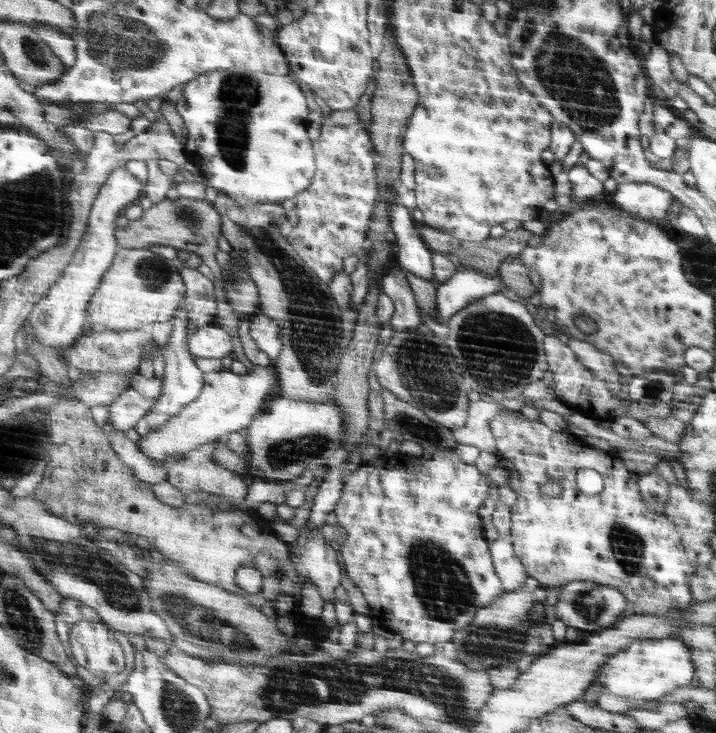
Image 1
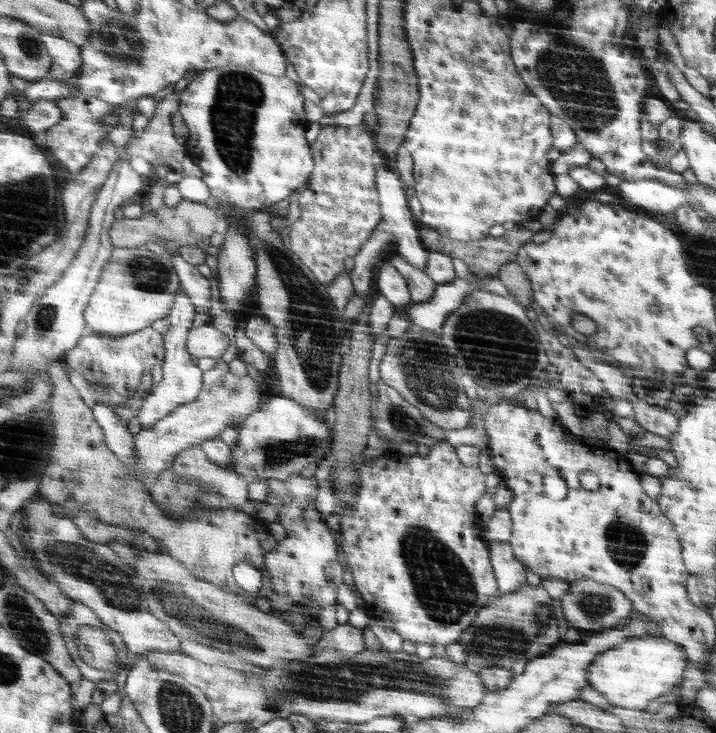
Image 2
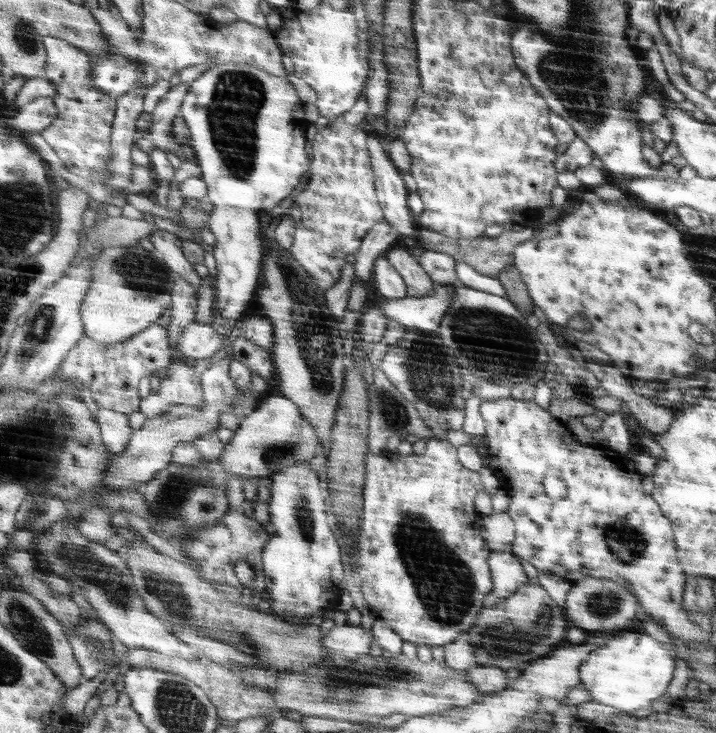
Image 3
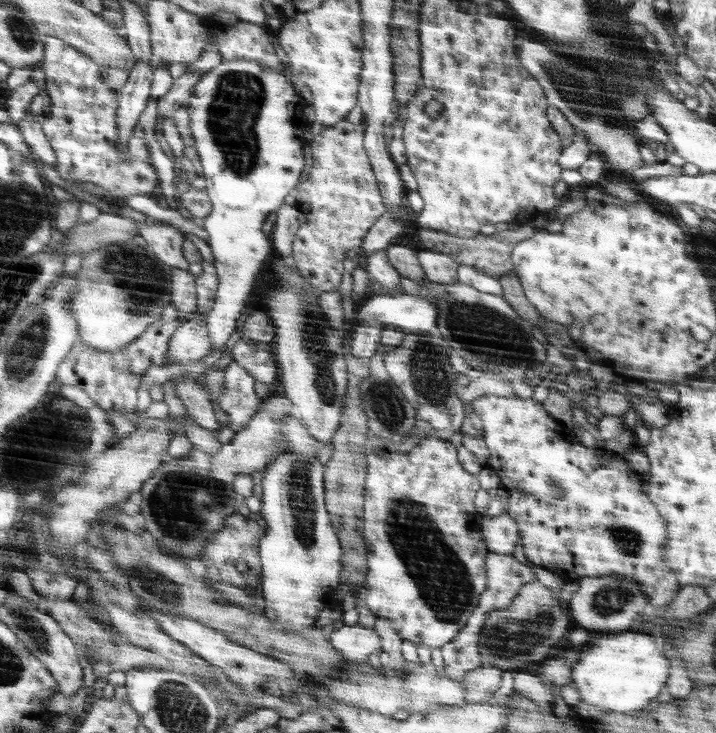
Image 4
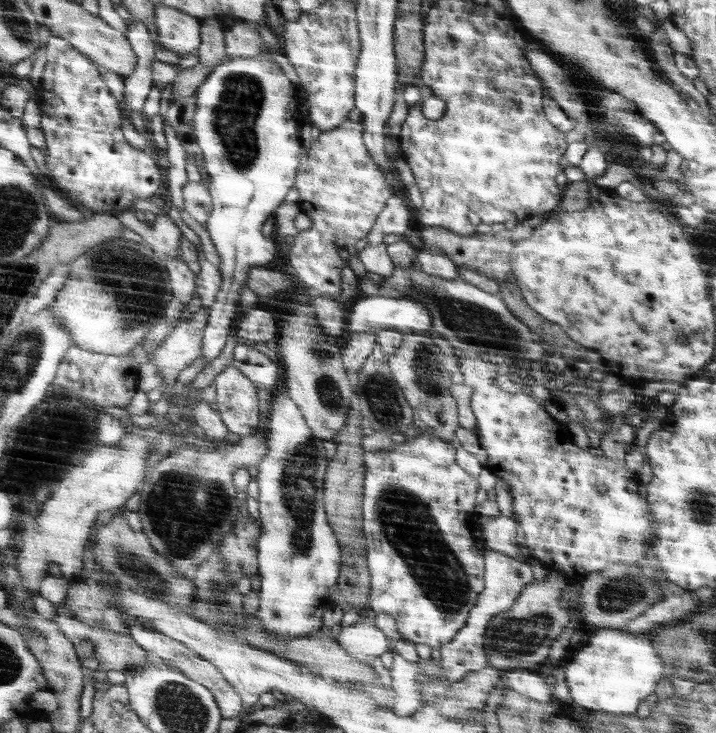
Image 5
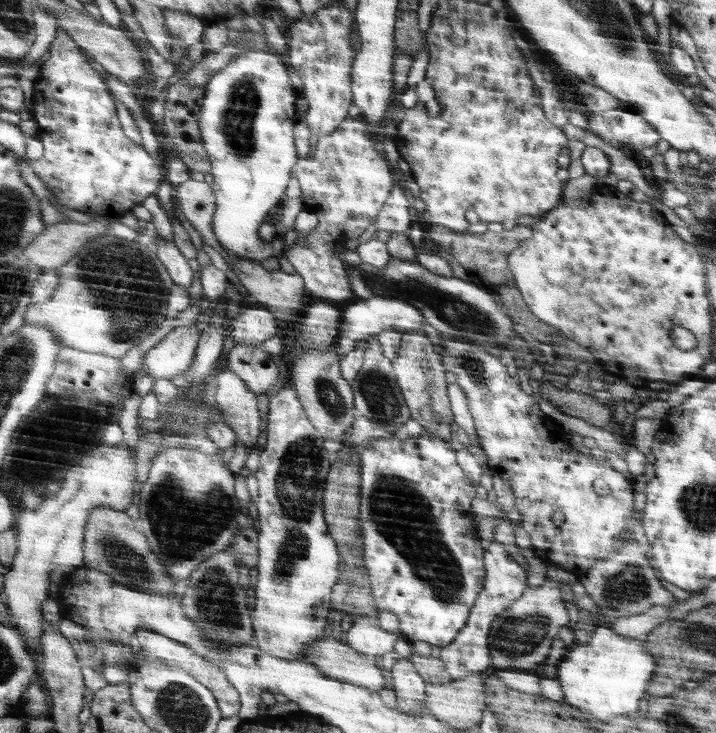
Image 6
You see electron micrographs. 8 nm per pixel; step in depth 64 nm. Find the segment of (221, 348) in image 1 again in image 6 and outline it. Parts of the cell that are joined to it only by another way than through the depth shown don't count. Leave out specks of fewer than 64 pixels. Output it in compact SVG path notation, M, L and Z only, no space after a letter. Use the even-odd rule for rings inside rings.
M199 326L181 327L170 332L166 338L152 348L144 357L141 368L154 378L171 380L185 374L196 360L202 332Z

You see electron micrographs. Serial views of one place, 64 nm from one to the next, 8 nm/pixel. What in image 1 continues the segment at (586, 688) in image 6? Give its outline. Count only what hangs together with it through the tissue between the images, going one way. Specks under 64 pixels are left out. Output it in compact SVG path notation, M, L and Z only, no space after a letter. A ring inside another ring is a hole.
M668 637L632 641L628 648L608 657L608 661L604 661L604 666L596 671L593 680L600 682L604 691L616 698L624 698L640 706L642 701L659 699L679 686L690 684L695 672L692 650L688 648L688 644L674 637Z

